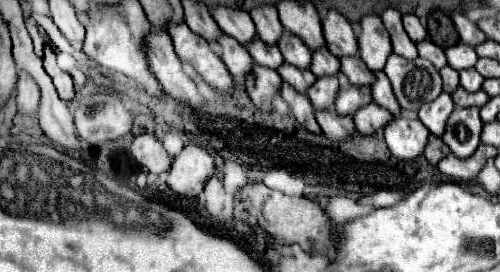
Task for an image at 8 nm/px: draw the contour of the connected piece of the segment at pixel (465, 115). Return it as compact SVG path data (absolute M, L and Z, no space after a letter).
M465 107L455 109L449 115L443 141L449 145L451 153L457 157L471 157L481 143L481 129L483 121L479 117L479 107Z

